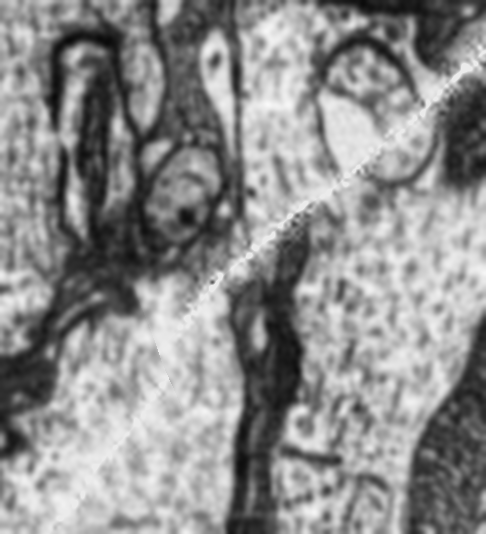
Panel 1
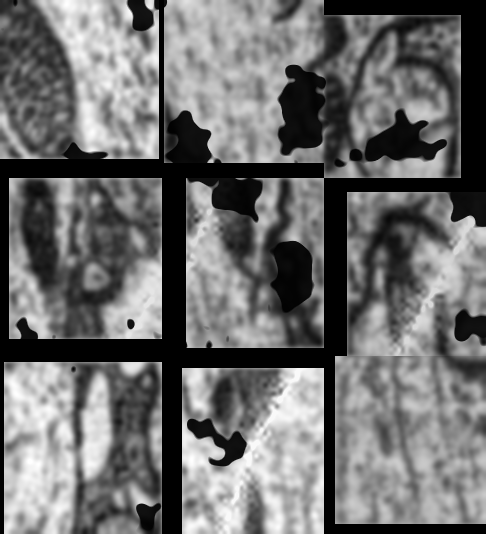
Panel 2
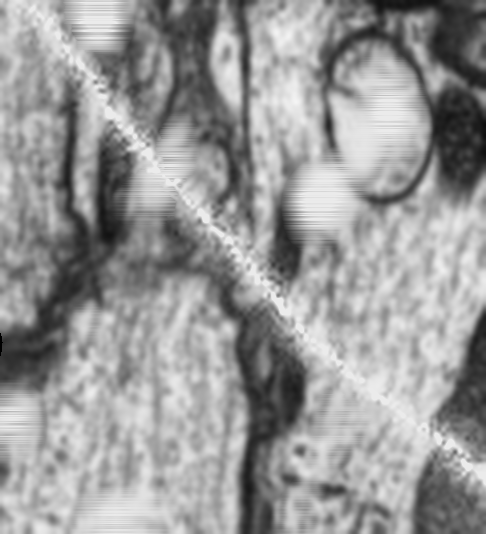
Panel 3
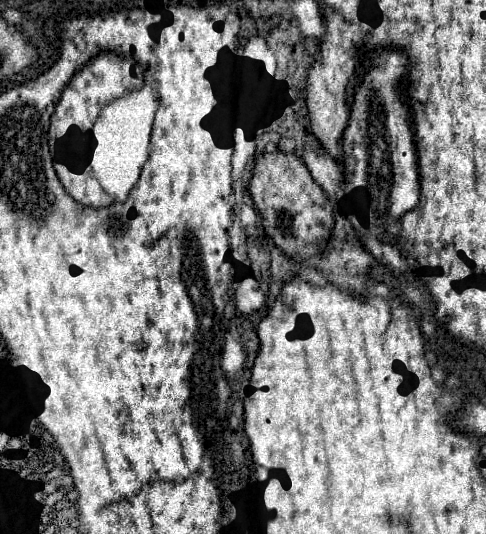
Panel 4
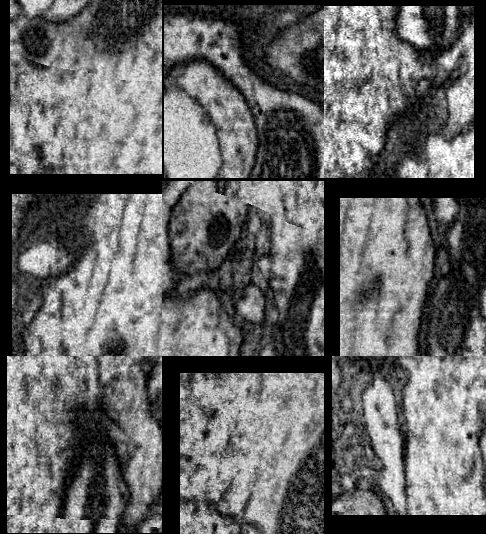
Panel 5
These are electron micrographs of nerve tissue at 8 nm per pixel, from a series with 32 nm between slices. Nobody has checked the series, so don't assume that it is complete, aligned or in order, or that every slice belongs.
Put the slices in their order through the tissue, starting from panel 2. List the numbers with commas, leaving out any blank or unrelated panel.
2, 3, 1, 4, 5

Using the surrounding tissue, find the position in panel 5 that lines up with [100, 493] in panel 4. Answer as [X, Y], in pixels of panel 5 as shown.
[258, 513]

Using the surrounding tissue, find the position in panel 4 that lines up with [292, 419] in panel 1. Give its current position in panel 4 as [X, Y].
[196, 441]

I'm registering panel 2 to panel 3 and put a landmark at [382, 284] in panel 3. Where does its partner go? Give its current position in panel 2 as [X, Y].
[264, 69]

